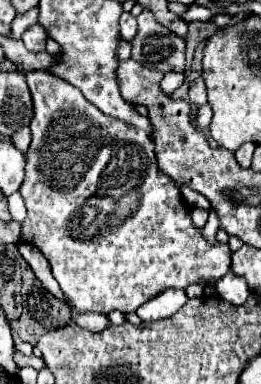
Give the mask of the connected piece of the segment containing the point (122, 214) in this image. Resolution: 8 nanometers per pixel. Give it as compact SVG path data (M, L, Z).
M31 70L25 74L31 96L33 96L33 120L29 124L33 140L31 146L27 150L27 166L25 166L25 180L19 188L25 204L27 204L27 218L23 220L23 228L21 228L21 240L27 244L33 244L35 248L39 248L45 258L51 264L53 270L53 278L59 282L61 292L65 294L65 300L77 310L77 312L99 312L99 314L109 314L113 310L119 312L135 312L141 304L145 304L147 300L155 298L157 294L161 294L167 288L181 288L185 290L191 284L201 284L201 286L215 286L227 272L229 272L229 262L231 262L231 248L229 244L223 242L209 242L203 236L203 230L197 228L191 220L191 210L189 206L183 202L181 194L179 194L179 186L177 182L163 174L157 166L157 158L155 158L155 146L153 140L145 134L145 130L139 130L127 122L121 122L113 116L103 114L97 106L93 106L89 100L85 100L85 96L71 86L69 82L47 74L45 70Z

